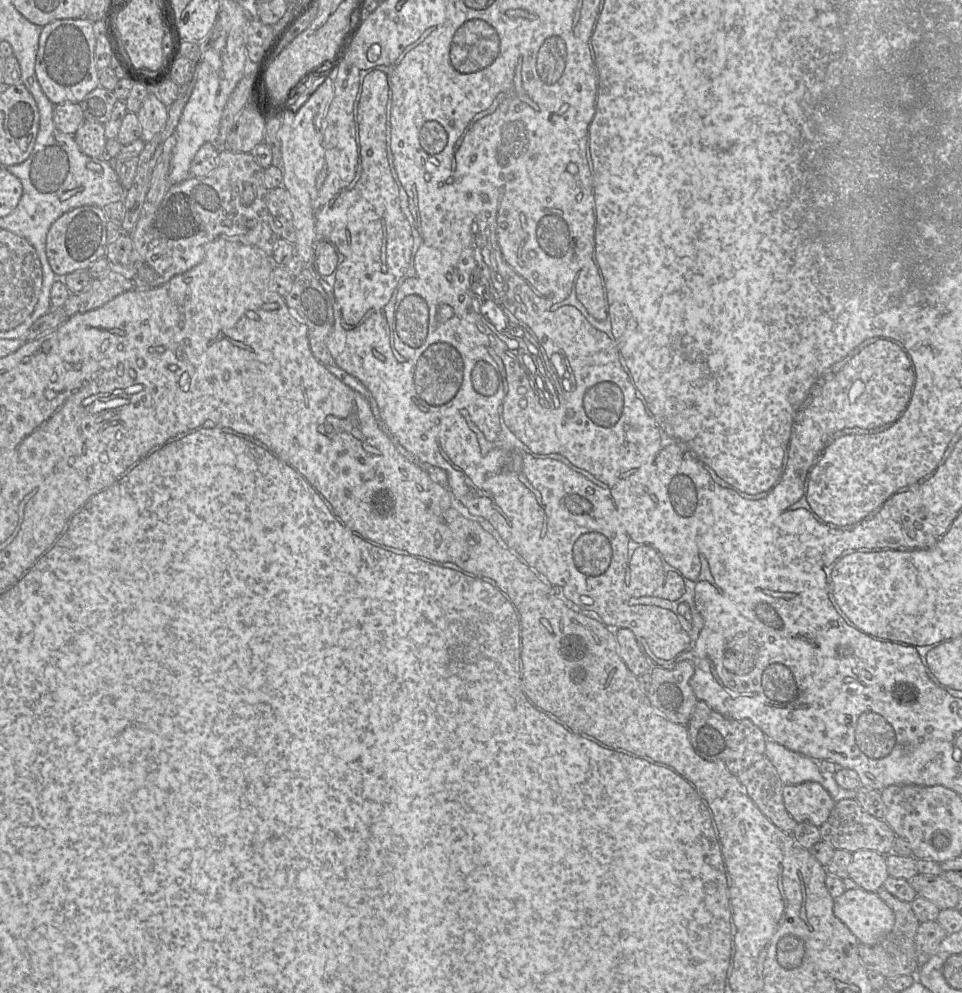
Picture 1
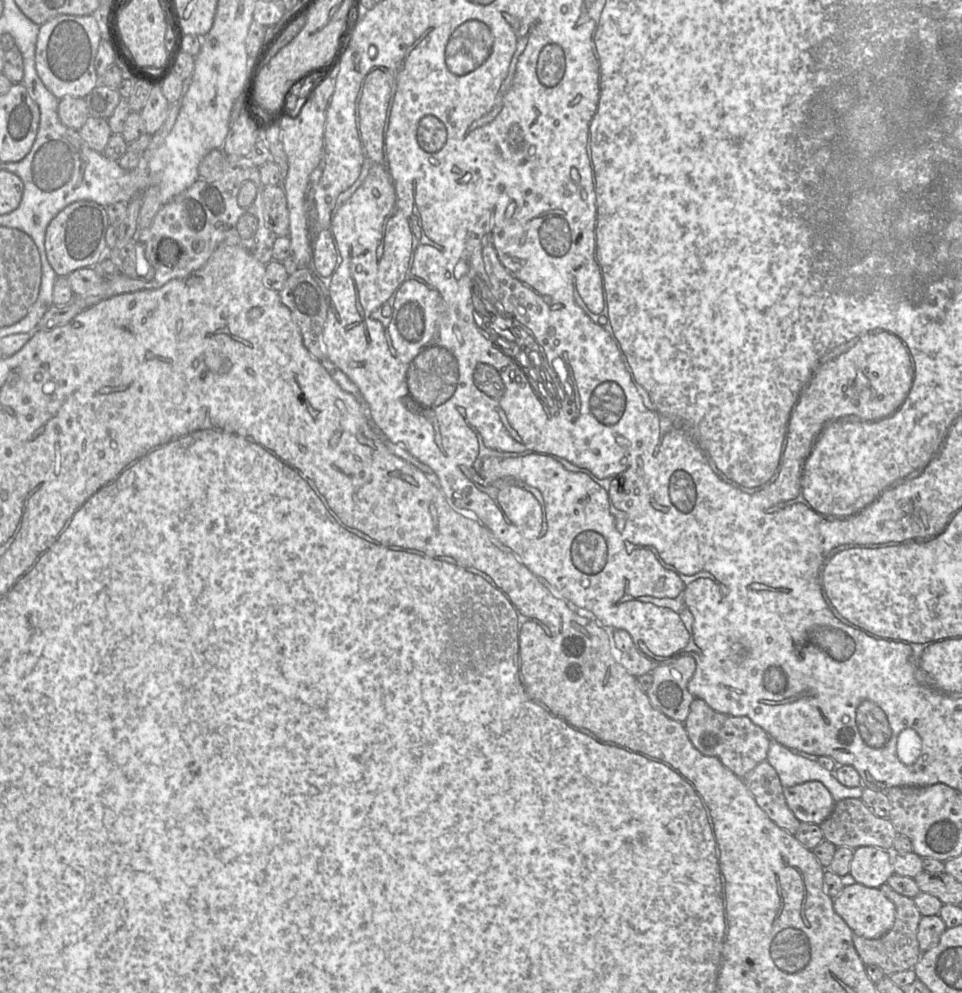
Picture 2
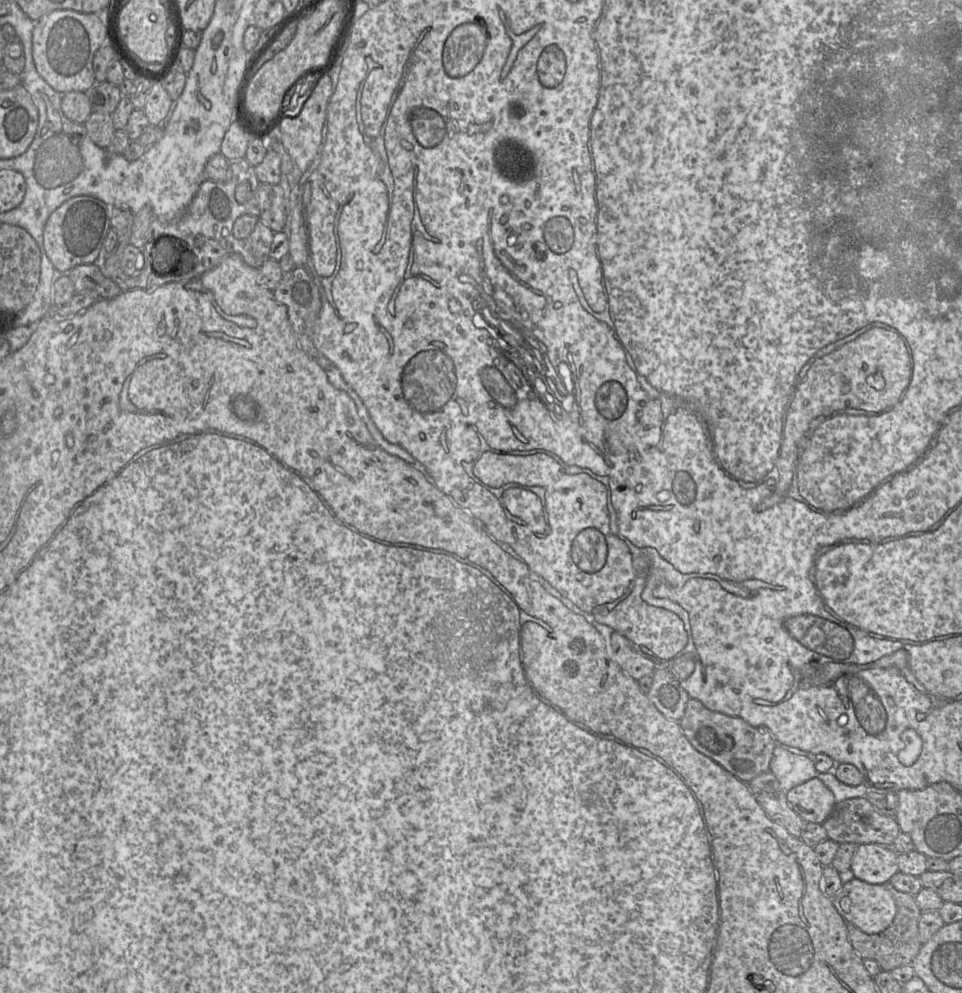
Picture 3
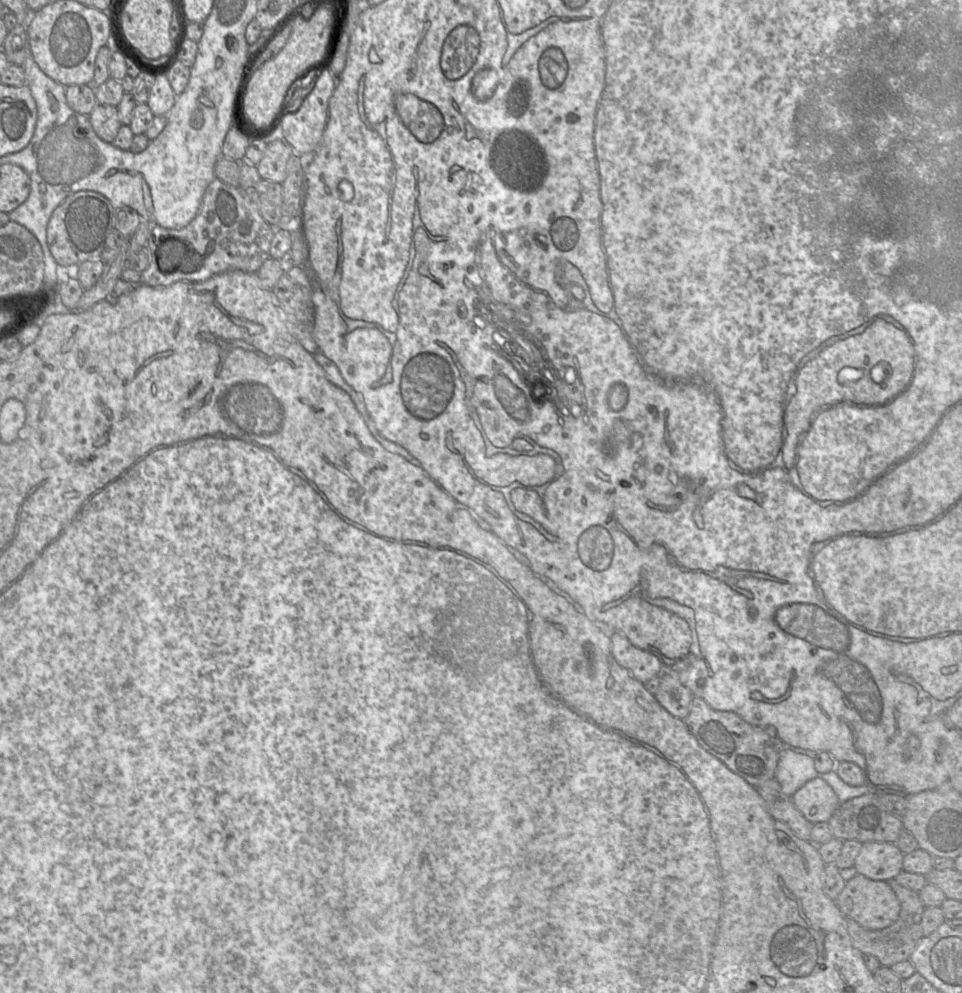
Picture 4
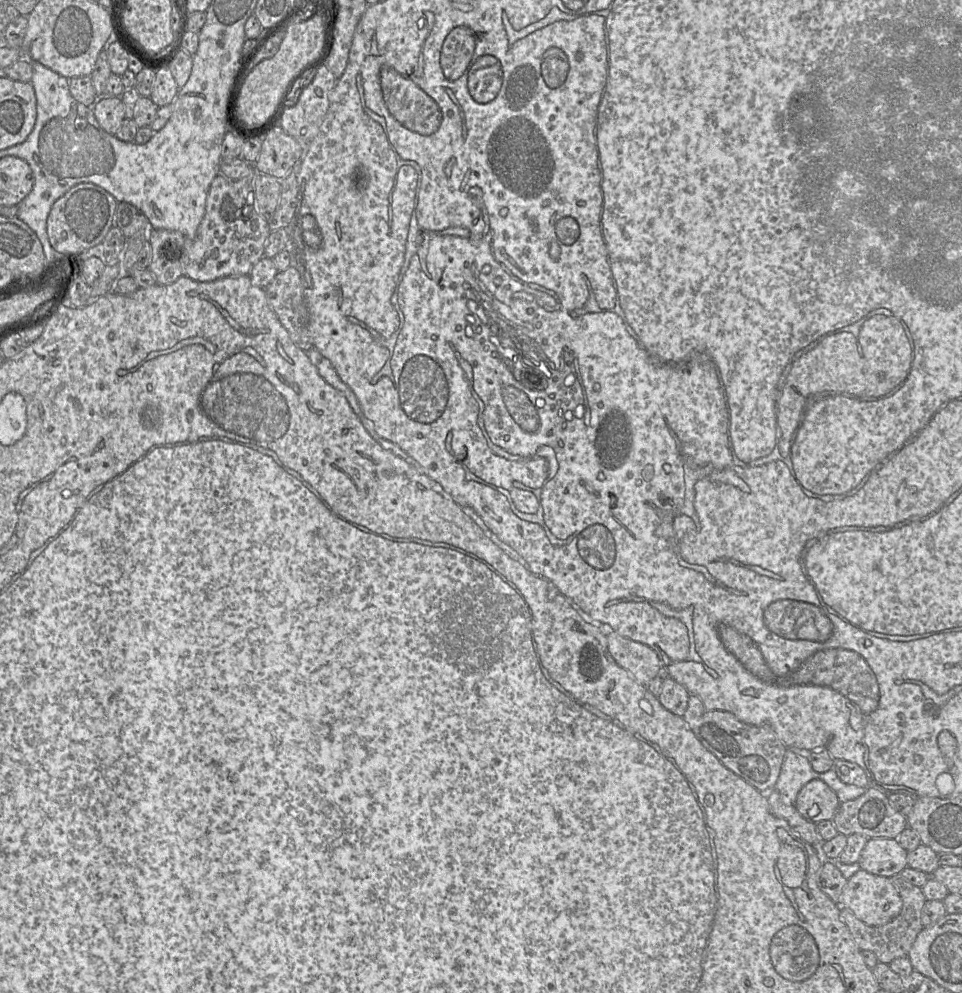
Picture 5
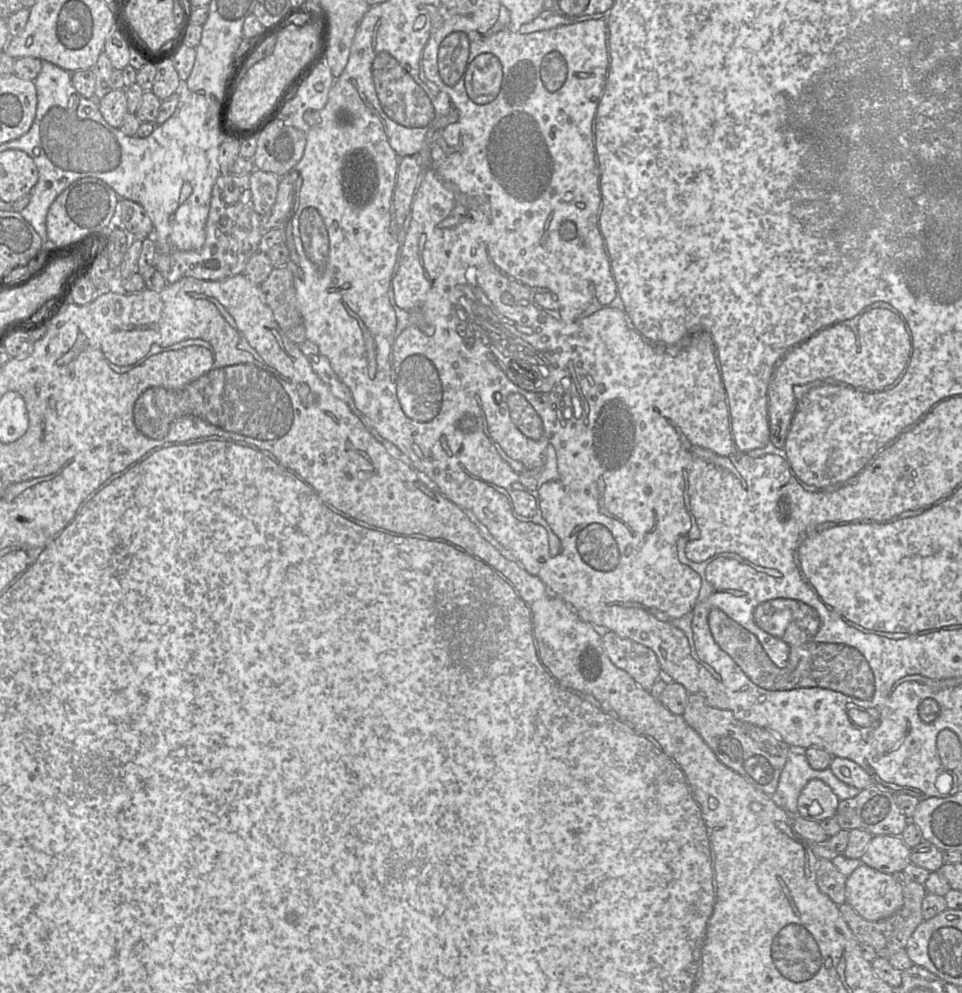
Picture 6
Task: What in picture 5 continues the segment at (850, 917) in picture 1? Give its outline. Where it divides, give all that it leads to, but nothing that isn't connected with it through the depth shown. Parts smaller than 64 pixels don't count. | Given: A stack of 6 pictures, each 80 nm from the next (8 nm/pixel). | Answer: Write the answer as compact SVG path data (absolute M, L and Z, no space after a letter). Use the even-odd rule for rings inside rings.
M858 870L847 879L838 904L848 908L862 922L870 926L880 926L894 919L902 909L902 899L891 878Z

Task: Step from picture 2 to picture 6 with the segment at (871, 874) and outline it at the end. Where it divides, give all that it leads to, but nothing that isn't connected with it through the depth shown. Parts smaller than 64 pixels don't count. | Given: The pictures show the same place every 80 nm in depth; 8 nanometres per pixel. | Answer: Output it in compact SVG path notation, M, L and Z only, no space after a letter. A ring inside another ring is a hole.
M875 835L860 859L875 870L894 874L911 863L911 848L900 836Z

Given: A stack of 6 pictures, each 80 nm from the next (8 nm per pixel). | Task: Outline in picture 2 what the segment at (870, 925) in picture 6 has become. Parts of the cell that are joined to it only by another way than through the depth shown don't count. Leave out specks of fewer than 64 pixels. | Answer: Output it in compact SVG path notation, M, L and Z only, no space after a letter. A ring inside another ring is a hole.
M887 883L879 889L896 907L894 924L888 932L879 938L869 939L854 934L854 947L865 965L875 964L882 969L885 975L913 969L922 954L917 939L918 926L922 915L913 898L899 894Z

